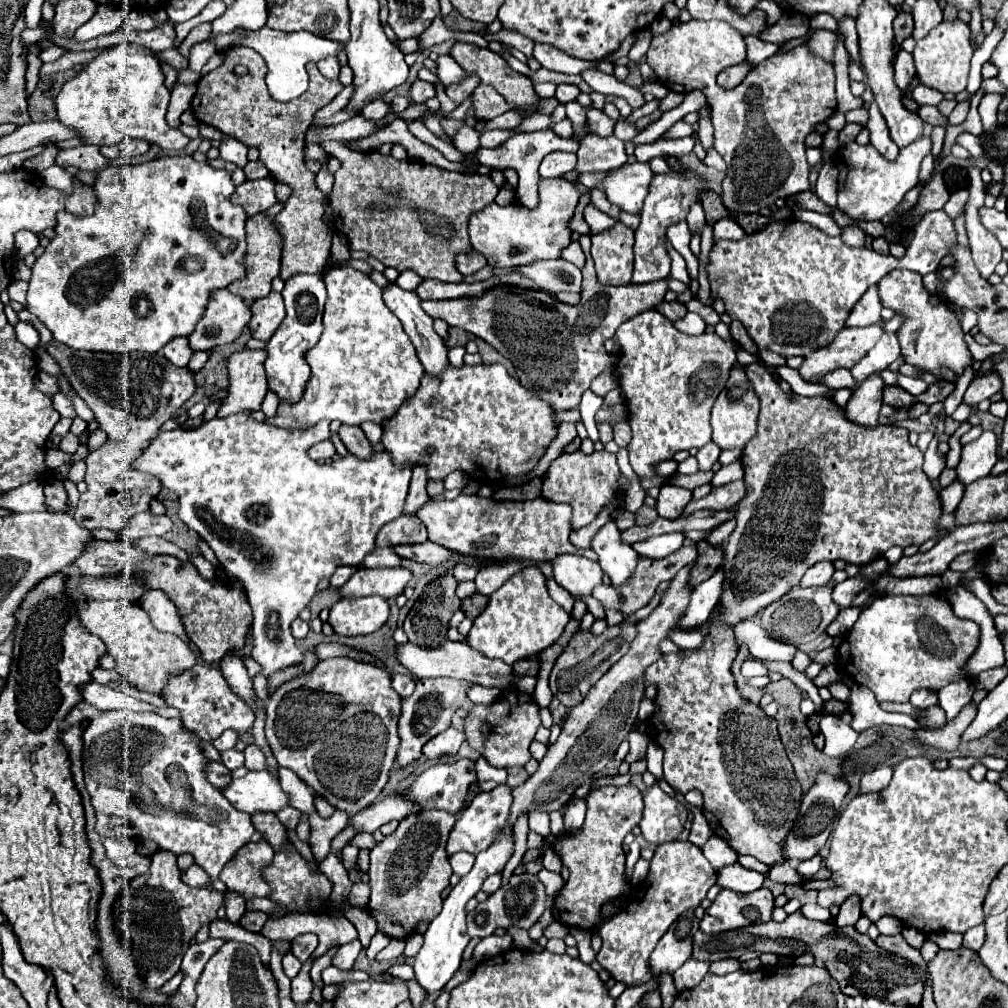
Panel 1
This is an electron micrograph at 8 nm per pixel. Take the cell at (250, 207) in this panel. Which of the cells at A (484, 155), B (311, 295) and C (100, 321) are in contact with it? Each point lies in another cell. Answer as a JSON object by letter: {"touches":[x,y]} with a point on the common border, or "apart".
{"A":"apart","B":"apart","C":{"touches":[238,204]}}

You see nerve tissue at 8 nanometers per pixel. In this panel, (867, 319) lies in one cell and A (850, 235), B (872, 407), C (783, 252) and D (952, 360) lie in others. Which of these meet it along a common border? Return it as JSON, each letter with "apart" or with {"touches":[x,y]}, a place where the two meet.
{"A":"apart","B":"apart","C":{"touches":[856,303]},"D":{"touches":[878,295]}}

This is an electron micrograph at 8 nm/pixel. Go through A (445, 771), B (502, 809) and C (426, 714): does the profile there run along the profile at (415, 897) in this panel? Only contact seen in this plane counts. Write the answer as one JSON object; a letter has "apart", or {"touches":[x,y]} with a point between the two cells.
{"A":{"touches":[441,810]},"B":{"touches":[448,836]},"C":"apart"}

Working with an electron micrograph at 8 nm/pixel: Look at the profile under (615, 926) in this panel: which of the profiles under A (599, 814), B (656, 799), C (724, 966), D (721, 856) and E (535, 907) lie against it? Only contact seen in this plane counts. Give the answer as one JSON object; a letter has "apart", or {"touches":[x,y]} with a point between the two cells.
{"A":{"touches":[603,923]},"B":{"touches":[666,842]},"C":"apart","D":{"touches":[708,860]},"E":"apart"}

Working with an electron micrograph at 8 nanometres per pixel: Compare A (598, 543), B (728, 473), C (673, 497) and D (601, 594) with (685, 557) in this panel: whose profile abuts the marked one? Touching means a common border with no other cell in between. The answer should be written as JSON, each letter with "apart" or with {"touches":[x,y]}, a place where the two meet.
{"A":{"touches":[632,573]},"B":"apart","C":"apart","D":{"touches":[620,598]}}

